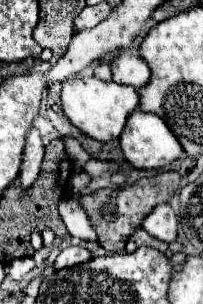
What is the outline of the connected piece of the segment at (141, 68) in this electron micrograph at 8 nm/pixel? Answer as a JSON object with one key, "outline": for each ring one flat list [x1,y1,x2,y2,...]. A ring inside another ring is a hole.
{"outline":[[122,51,114,57,114,61,110,63,112,67,112,75,114,75,114,81,116,83,122,83,122,85,132,85,136,89,148,85,150,81,150,69,146,65,146,61,136,55,136,53,128,53,128,51]]}

